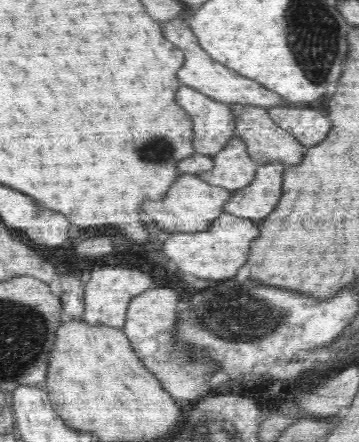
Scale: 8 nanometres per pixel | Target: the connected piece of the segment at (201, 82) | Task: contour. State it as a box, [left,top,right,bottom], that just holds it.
[164,16,292,108]

